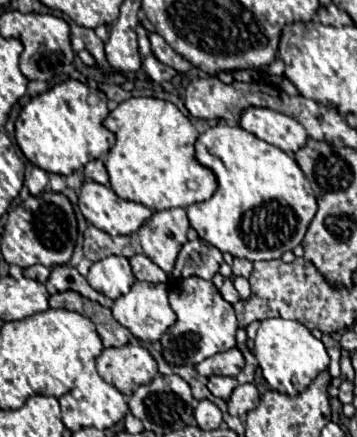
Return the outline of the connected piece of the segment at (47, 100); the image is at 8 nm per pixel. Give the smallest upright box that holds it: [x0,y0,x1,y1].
[16,79,116,175]

